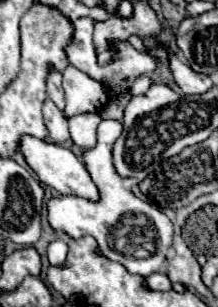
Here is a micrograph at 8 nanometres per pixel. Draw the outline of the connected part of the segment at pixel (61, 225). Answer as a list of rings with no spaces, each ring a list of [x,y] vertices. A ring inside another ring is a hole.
[[[101,121],[97,131],[97,145],[83,149],[83,163],[99,189],[99,201],[87,201],[75,195],[59,195],[47,201],[47,219],[55,231],[67,233],[71,239],[85,235],[95,237],[99,253],[111,261],[121,263],[129,273],[147,277],[157,273],[165,261],[165,253],[173,239],[173,223],[165,213],[141,201],[131,189],[123,187],[123,177],[117,175],[113,165],[113,145],[119,139],[123,125],[119,121]],[[127,219],[127,221],[121,221]],[[113,229],[113,233],[111,233]],[[149,257],[155,259],[149,259]]]

